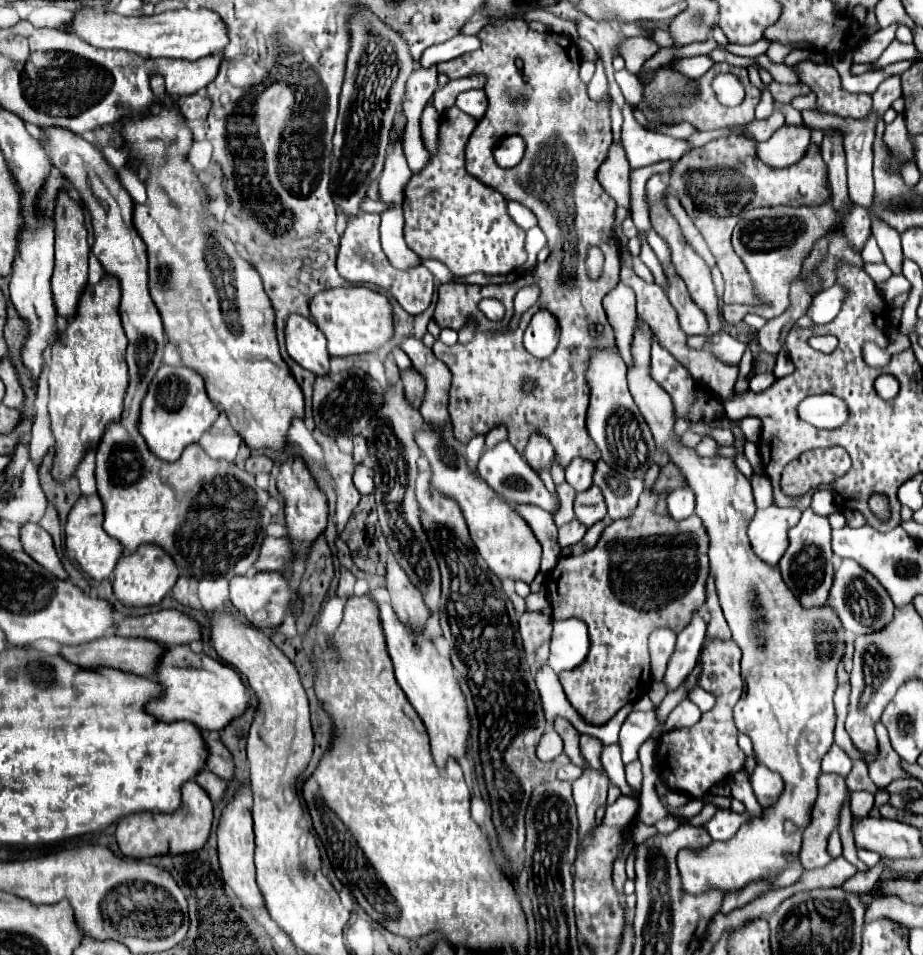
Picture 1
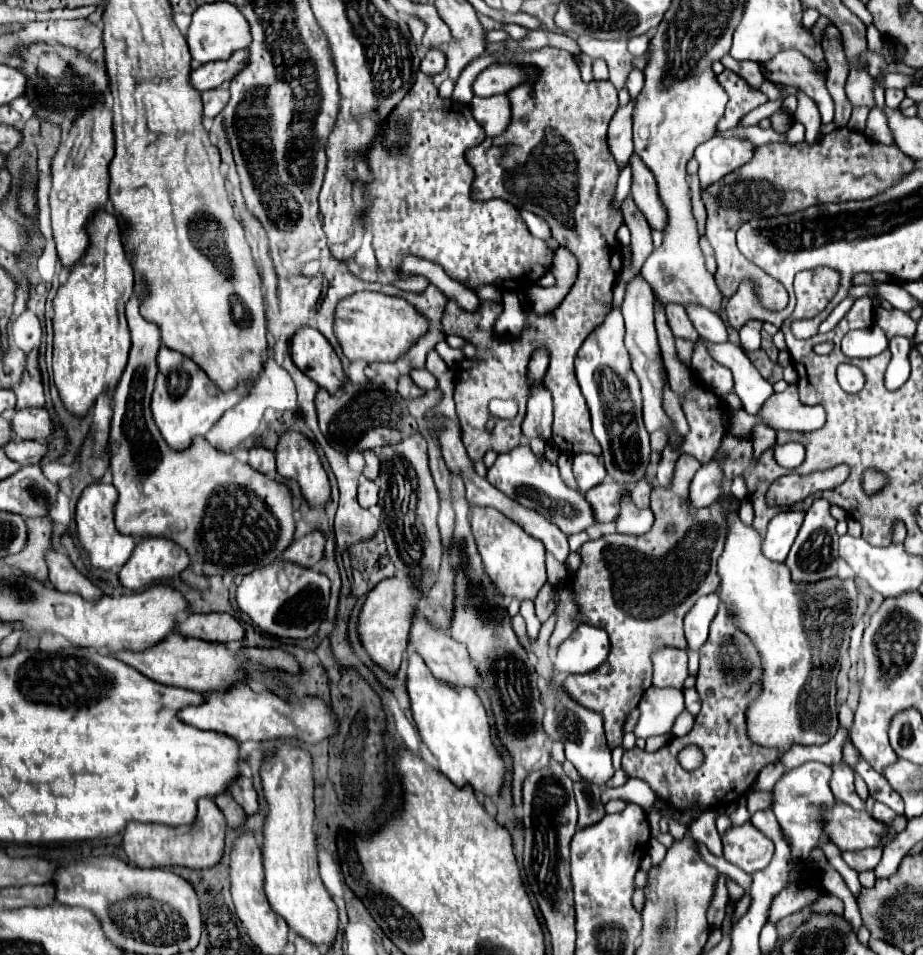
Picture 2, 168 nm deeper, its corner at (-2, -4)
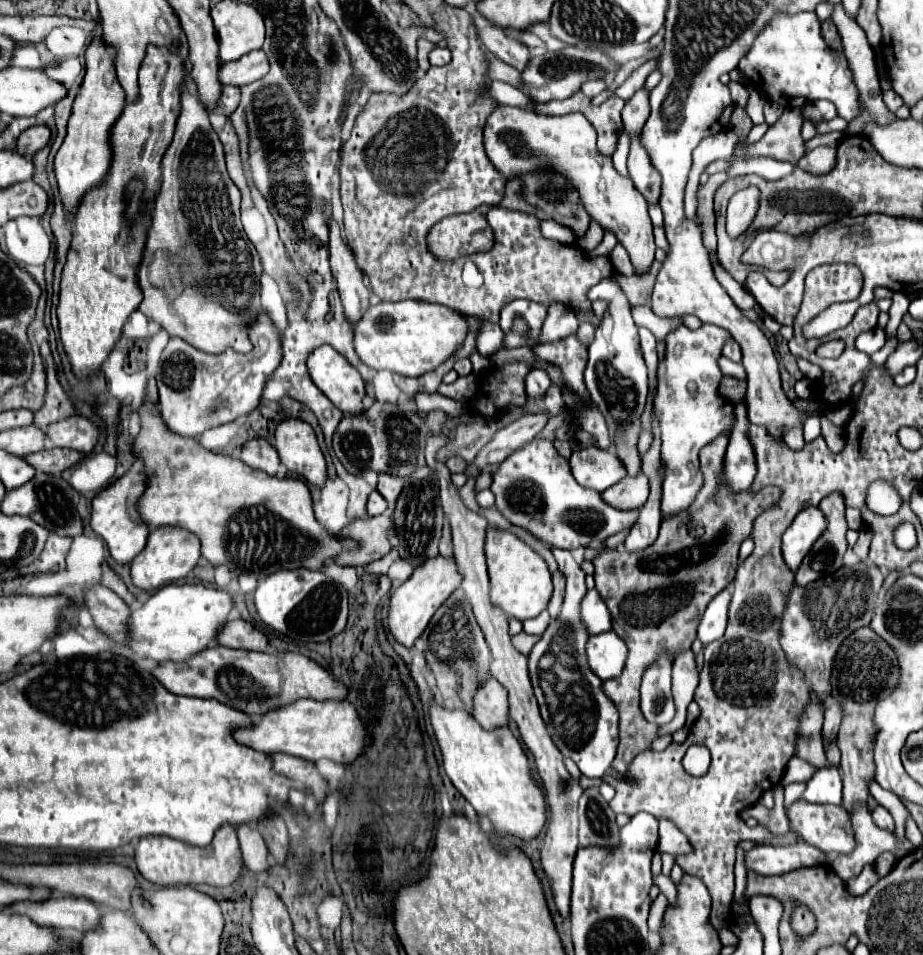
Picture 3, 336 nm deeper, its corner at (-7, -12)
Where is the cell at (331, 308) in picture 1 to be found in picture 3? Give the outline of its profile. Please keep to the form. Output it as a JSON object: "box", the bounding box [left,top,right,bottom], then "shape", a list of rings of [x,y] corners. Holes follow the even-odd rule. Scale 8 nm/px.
{"box":[353,300,467,376],"shape":[[[399,300],[399,302],[379,302],[377,306],[369,306],[365,314],[353,326],[353,348],[363,364],[373,370],[391,370],[403,376],[421,376],[425,372],[435,370],[441,362],[445,362],[463,342],[467,334],[467,324],[463,316],[451,308],[429,304],[423,300]]]}

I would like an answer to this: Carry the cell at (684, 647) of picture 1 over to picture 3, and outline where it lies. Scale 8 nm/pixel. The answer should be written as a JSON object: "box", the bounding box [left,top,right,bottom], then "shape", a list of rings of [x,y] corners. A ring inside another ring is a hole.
{"box":[697,588,731,644],"shape":[[[725,588],[719,596],[715,596],[703,618],[701,618],[701,624],[699,624],[699,630],[697,630],[697,638],[701,640],[701,644],[709,644],[717,638],[723,636],[725,632],[725,626],[727,626],[727,606],[729,606],[729,600],[731,600],[731,592]]]}

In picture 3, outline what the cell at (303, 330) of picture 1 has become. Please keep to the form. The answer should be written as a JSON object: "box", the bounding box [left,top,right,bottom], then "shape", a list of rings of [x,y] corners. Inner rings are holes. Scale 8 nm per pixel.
{"box":[307,346,365,414],"shape":[[[319,346],[307,360],[309,376],[315,386],[345,414],[363,410],[365,382],[359,372],[331,346]]]}

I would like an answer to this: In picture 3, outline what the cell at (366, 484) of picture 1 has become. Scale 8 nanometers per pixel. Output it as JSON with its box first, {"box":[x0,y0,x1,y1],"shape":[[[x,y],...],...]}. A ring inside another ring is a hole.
{"box":[367,492,387,516],"shape":[[[373,492],[369,496],[369,502],[367,502],[367,514],[369,516],[379,516],[387,510],[387,500],[379,494],[379,492]]]}

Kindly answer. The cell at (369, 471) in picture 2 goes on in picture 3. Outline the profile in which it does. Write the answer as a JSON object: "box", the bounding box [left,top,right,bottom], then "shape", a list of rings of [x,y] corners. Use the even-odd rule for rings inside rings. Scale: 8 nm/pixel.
{"box":[377,474,405,504],"shape":[[[379,474],[379,482],[377,482],[377,492],[389,502],[389,504],[395,504],[395,498],[399,496],[399,490],[403,488],[405,480],[401,476],[395,476],[395,474]]]}

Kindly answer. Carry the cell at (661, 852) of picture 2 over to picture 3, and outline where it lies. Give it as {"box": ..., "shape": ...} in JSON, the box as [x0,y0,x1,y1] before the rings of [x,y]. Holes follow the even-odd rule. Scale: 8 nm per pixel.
{"box":[649,892,669,932],"shape":[[[661,892],[659,896],[657,896],[657,900],[651,904],[651,912],[649,912],[649,930],[651,932],[657,932],[659,930],[659,922],[661,922],[661,918],[663,918],[663,910],[669,906],[669,902],[667,902],[667,898],[665,898],[665,894]]]}

